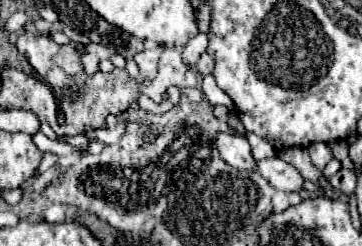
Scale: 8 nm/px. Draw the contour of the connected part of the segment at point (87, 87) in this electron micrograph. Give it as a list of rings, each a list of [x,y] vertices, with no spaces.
[[[23,33],[17,41],[17,47],[21,47],[21,53],[29,59],[31,67],[37,69],[41,79],[47,85],[51,85],[53,95],[67,119],[63,135],[73,137],[91,129],[103,129],[107,115],[127,111],[139,97],[139,83],[131,79],[129,73],[123,69],[117,69],[113,73],[97,71],[95,75],[87,75],[83,71],[81,57],[73,45],[57,45],[51,37],[43,37],[37,33]]]

